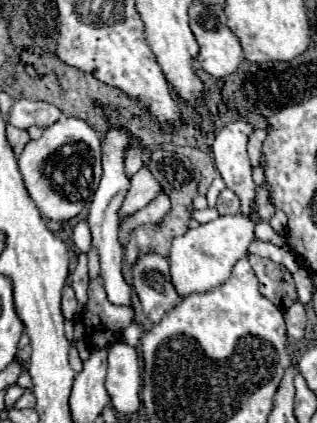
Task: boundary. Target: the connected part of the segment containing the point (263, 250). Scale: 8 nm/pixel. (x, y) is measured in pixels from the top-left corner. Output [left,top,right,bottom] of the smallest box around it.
[248,241,300,273]

